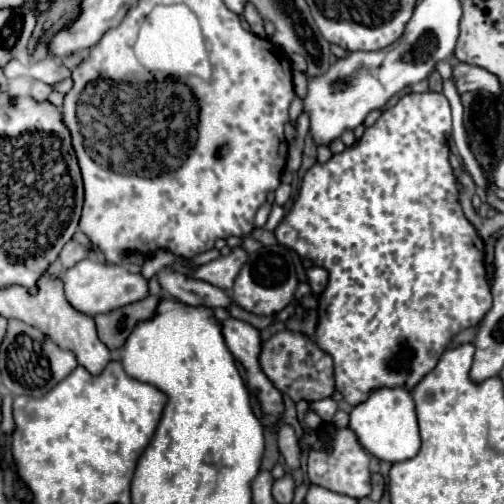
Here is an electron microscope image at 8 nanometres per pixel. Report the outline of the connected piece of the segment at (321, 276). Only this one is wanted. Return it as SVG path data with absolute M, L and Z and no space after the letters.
M309 268L307 270L307 282L309 282L313 294L319 296L325 290L327 280L329 280L329 276L327 276L327 272L323 268Z

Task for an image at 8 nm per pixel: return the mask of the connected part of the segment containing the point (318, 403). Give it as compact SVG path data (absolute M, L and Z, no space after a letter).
M331 398L315 400L315 402L311 402L309 406L311 406L311 410L315 410L315 412L323 418L323 422L331 422L333 414L337 412L337 402L335 402L335 400L331 400Z

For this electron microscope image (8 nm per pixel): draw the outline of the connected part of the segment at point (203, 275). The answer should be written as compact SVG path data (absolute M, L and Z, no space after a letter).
M237 246L231 250L229 256L217 258L209 264L203 264L199 270L195 270L195 274L191 274L193 278L205 280L221 290L231 290L233 282L241 270L241 266L247 262L247 252L243 250L243 246Z

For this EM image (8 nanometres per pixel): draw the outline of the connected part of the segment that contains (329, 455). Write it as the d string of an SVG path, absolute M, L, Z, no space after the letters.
M343 428L337 432L331 432L329 436L331 452L325 450L311 450L309 452L309 480L315 486L323 486L337 494L347 494L353 498L365 498L371 494L371 482L369 482L369 456L359 446L355 432L351 428Z

